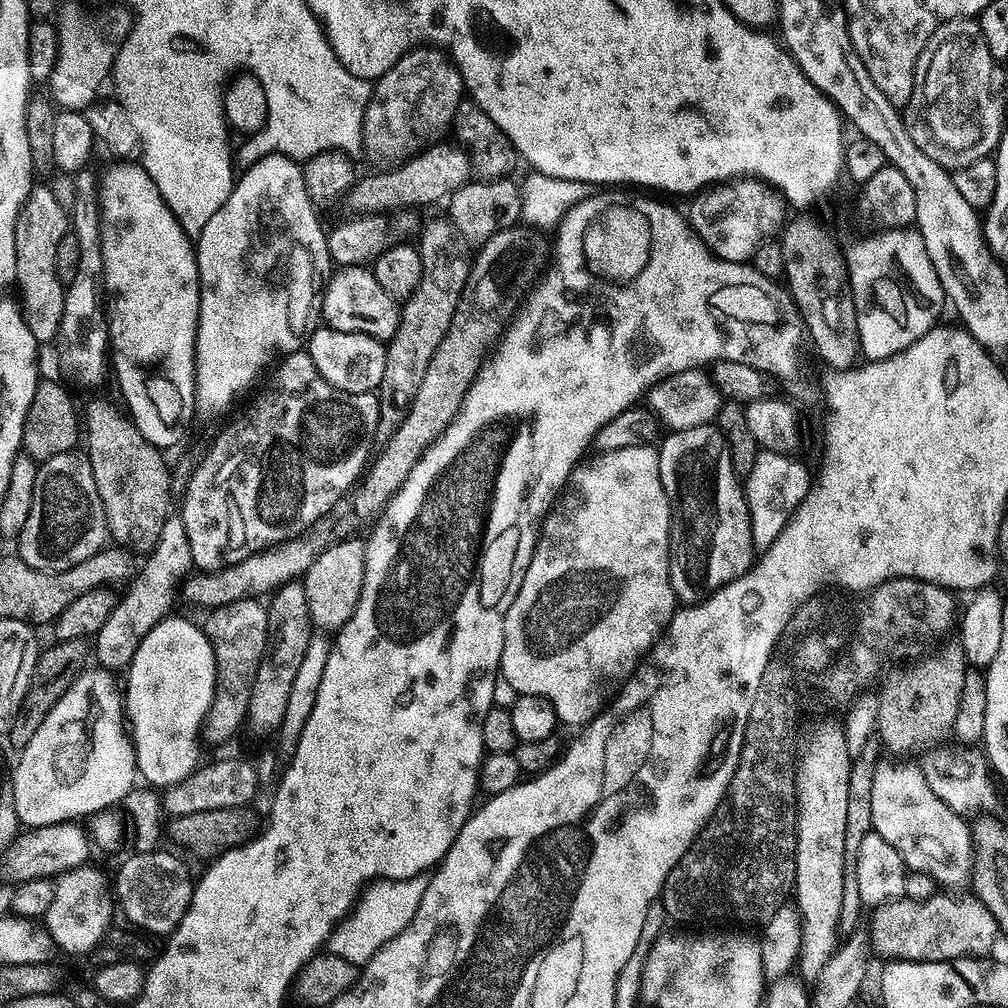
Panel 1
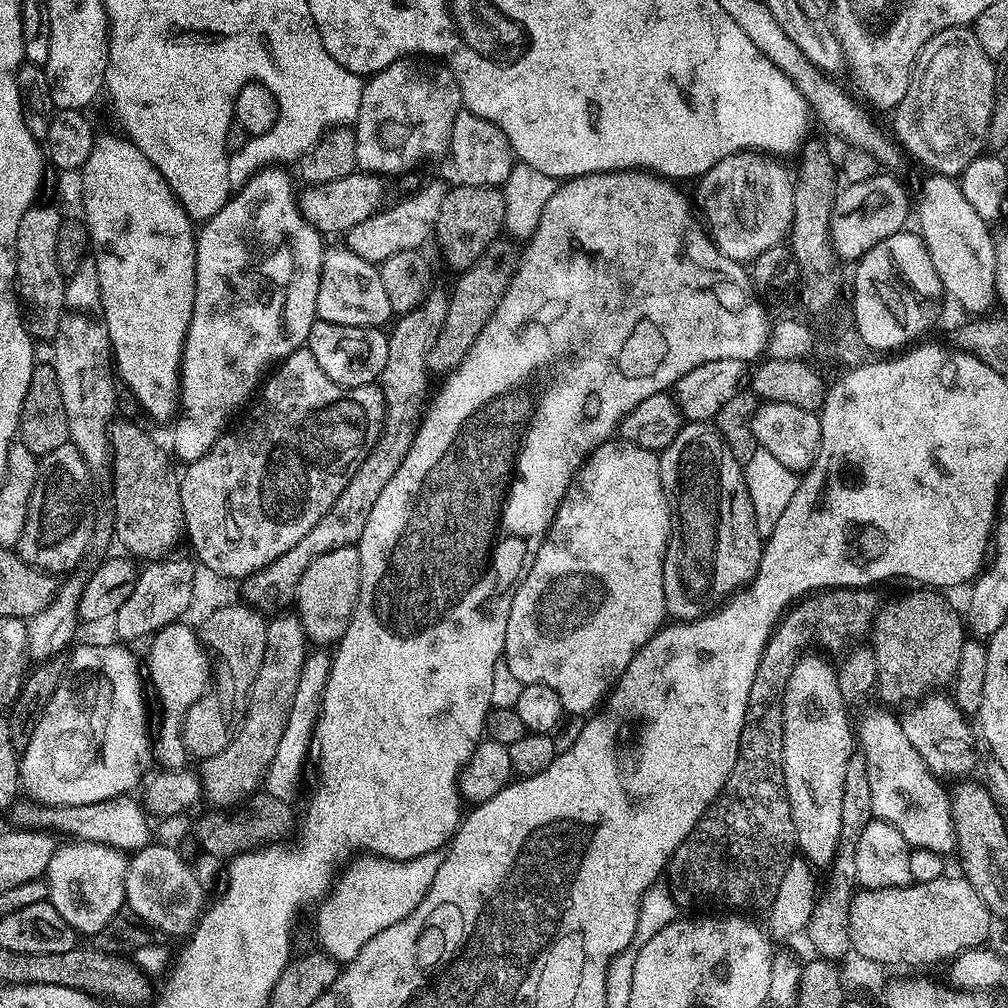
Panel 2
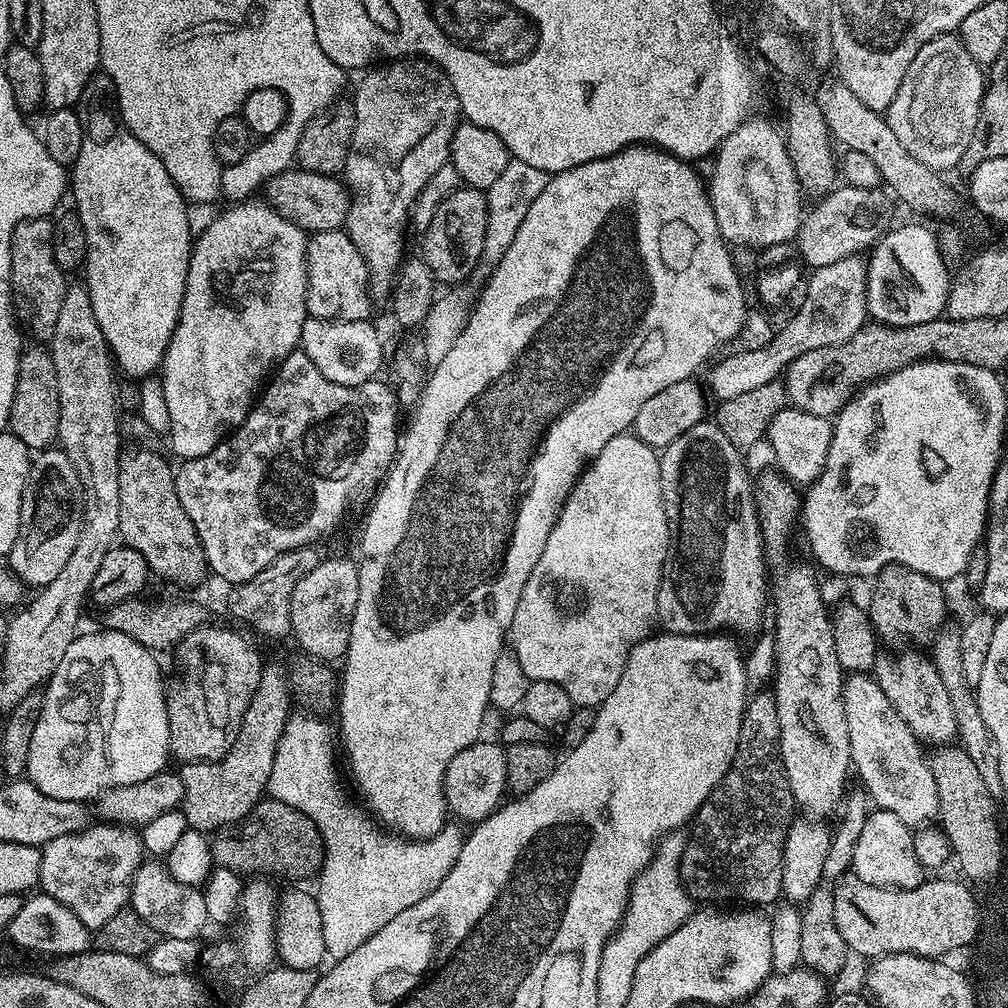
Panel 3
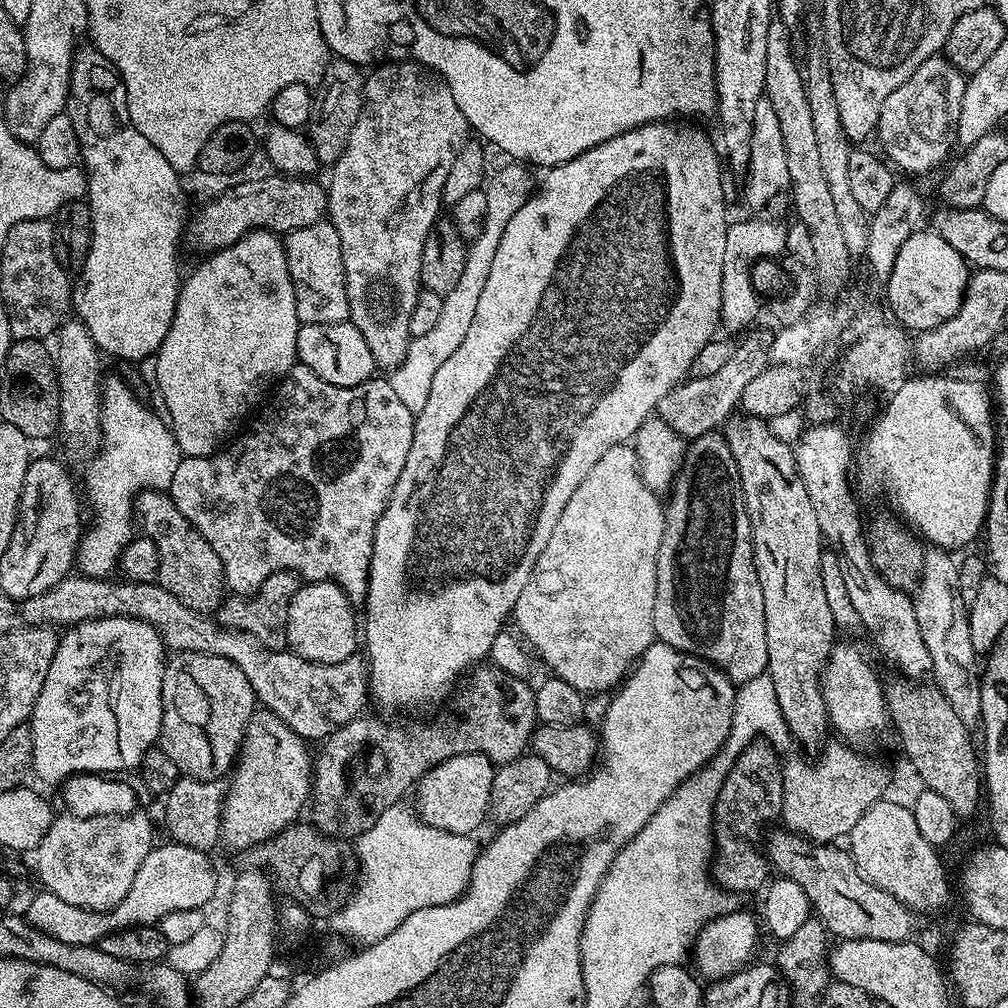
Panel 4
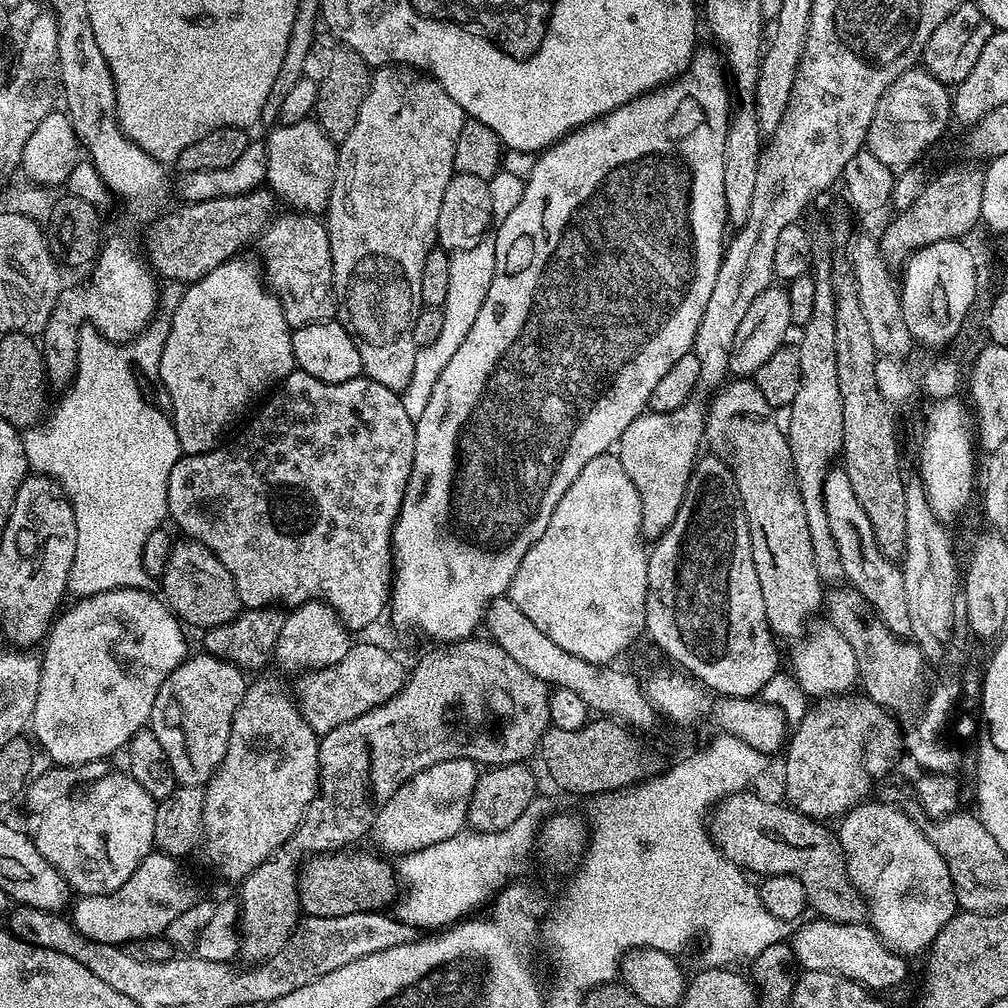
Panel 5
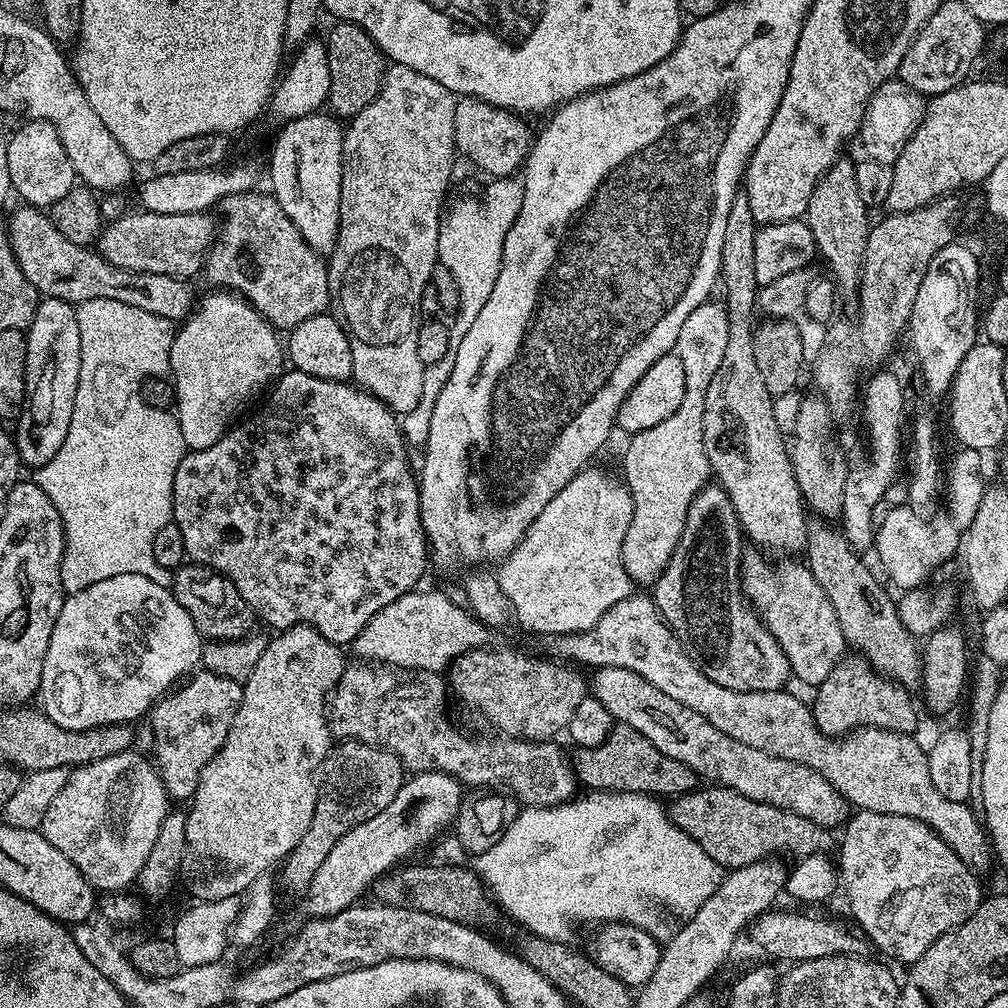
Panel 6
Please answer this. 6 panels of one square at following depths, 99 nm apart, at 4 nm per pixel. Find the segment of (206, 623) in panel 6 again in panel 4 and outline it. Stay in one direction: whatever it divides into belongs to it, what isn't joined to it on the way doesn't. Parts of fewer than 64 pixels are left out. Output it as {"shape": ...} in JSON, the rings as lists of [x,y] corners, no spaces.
{"shape":[[[148,490],[135,501],[134,512],[143,535],[150,537],[158,550],[158,574],[156,580],[166,591],[178,598],[182,606],[194,612],[215,613],[226,599],[224,571],[218,554],[198,534],[198,530],[174,506],[171,495],[164,490]]]}

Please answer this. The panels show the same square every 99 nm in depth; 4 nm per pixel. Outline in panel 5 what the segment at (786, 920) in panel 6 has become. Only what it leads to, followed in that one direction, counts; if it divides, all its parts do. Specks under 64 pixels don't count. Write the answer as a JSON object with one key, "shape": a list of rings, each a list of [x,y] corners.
{"shape":[[[812,918],[791,937],[790,947],[796,963],[805,972],[829,972],[847,980],[854,980],[869,990],[892,988],[908,976],[909,961],[893,952],[867,923],[843,924],[823,918]]]}

